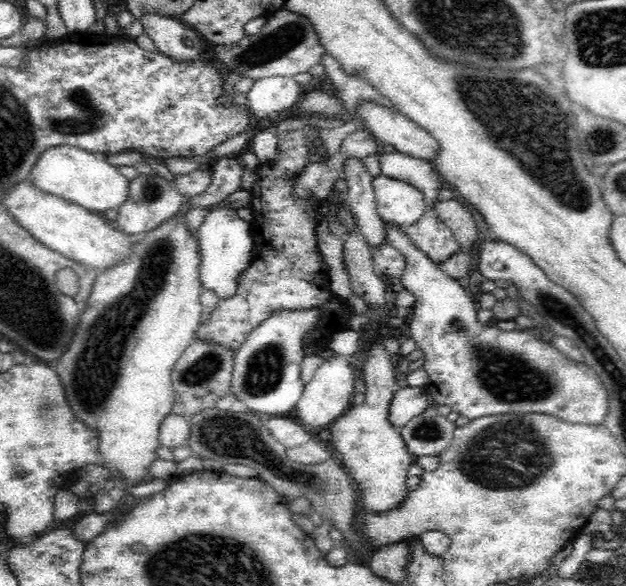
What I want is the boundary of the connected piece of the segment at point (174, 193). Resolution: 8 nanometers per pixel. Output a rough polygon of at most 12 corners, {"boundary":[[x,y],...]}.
{"boundary":[[158,173],[128,181],[118,229],[141,236],[178,213],[183,199]]}

